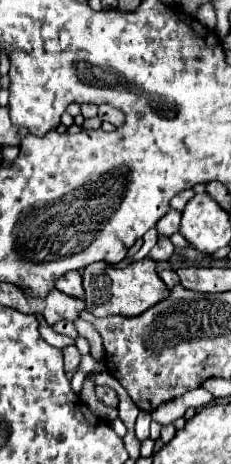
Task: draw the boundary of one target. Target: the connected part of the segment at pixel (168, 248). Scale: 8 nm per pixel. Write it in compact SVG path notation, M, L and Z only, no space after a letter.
M159 238L159 242L155 244L155 248L151 248L151 252L147 254L151 260L167 260L171 254L173 254L173 244L169 238Z

